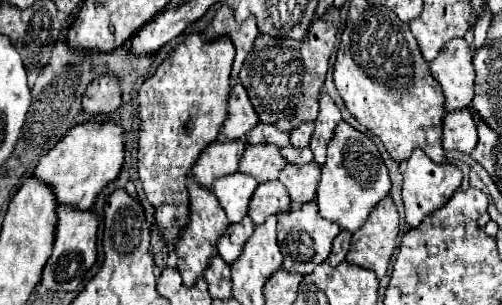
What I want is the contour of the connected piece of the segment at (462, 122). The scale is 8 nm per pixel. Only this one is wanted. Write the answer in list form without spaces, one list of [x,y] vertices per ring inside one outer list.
[[[454,110],[444,114],[444,124],[442,124],[442,148],[444,150],[462,150],[462,152],[472,152],[474,144],[478,142],[476,136],[476,126],[468,110]]]

